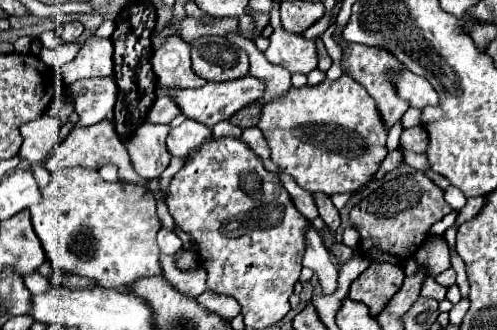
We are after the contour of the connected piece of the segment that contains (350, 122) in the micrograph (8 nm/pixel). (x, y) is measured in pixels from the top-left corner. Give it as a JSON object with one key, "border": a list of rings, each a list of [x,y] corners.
{"border":[[[343,74],[339,80],[323,80],[323,84],[317,86],[291,86],[283,100],[263,106],[259,128],[267,138],[267,144],[271,148],[271,160],[279,166],[279,170],[293,176],[303,190],[323,192],[327,196],[343,192],[353,194],[363,188],[375,178],[375,172],[379,170],[383,158],[389,152],[385,146],[389,130],[379,118],[379,110],[375,110],[373,98],[359,82],[355,82],[347,74]]]}

